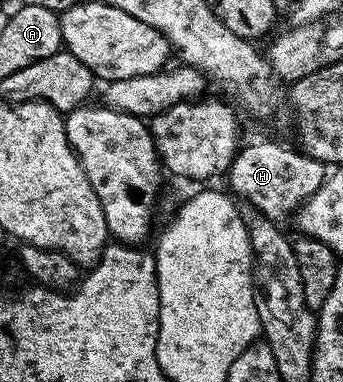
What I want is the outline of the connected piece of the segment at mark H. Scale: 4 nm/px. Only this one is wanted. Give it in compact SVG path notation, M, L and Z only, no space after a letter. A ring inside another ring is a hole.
M256 141L253 145L245 144L226 174L226 180L232 184L231 192L249 201L255 212L261 217L268 218L276 223L279 217L295 214L304 201L318 191L324 182L326 166L320 161L315 161L299 148L287 149L276 141Z

